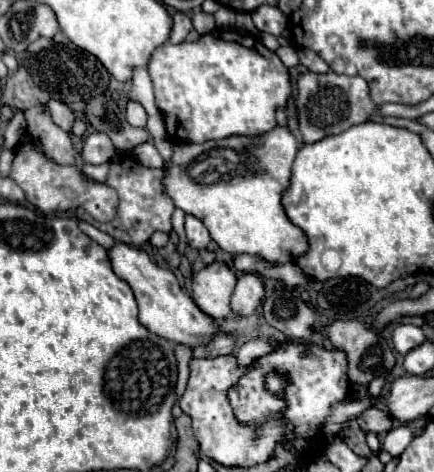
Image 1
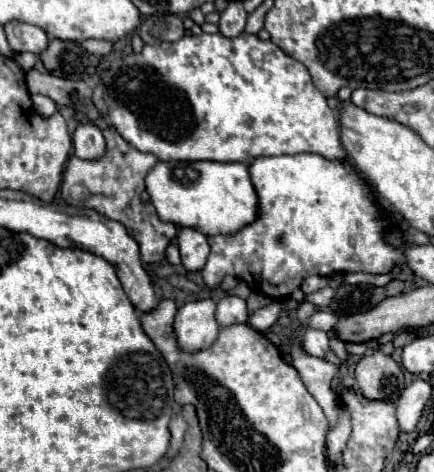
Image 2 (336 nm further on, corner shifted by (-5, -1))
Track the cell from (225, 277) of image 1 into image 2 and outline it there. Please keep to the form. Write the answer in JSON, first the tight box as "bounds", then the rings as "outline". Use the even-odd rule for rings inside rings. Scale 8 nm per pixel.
{"bounds":[173,299,219,353],"outline":[[[201,299],[183,305],[173,323],[173,333],[183,351],[195,353],[203,347],[211,347],[217,339],[219,323],[215,321],[217,303],[213,299]]]}

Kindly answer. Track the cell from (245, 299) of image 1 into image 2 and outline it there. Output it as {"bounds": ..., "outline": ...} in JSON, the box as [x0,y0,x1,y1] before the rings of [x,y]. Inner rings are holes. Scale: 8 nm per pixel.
{"bounds":[215,295,249,327],"outline":[[[225,295],[225,297],[217,303],[215,319],[219,321],[221,327],[233,325],[233,323],[247,323],[247,319],[249,319],[247,303],[245,303],[241,297]]]}

